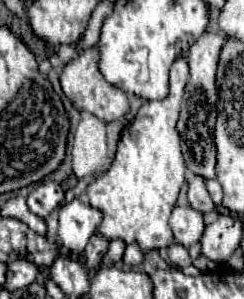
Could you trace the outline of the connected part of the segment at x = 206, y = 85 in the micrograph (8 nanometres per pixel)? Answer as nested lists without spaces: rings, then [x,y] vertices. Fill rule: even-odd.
[[[204,32],[188,50],[188,66],[190,66],[190,80],[184,90],[180,120],[178,120],[178,132],[182,140],[182,154],[188,170],[192,174],[214,178],[214,164],[216,164],[216,146],[214,146],[214,122],[216,122],[216,64],[218,54],[224,44],[222,34]]]

